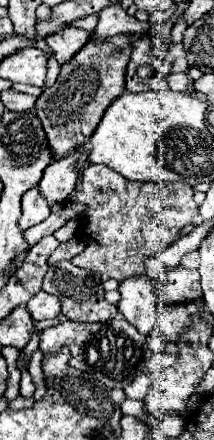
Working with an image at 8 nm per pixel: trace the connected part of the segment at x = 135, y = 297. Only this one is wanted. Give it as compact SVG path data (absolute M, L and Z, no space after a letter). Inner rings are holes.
M148 276L128 278L120 282L120 302L116 304L120 314L132 324L140 334L148 336L156 324L160 302L154 294L154 286Z

